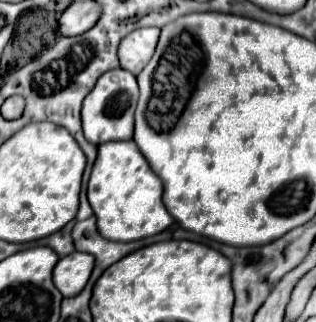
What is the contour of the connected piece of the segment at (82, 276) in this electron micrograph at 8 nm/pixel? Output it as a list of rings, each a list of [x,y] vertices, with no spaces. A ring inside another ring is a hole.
[[[79,251],[59,259],[59,263],[53,269],[53,283],[63,297],[73,297],[81,293],[81,289],[89,281],[93,263],[95,263],[93,255],[79,253]]]

